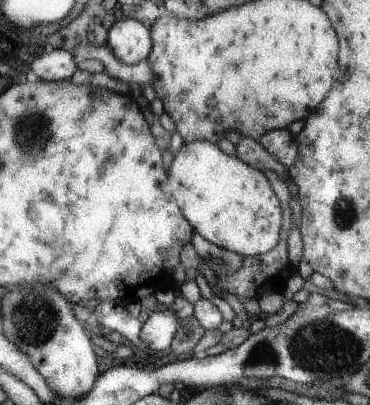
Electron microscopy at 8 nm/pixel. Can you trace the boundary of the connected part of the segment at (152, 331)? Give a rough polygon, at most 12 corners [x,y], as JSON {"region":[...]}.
{"region":[[172,310],[150,312],[140,339],[151,356],[166,352],[178,330]]}

